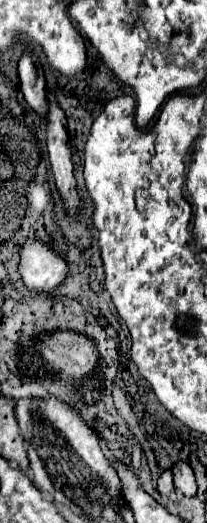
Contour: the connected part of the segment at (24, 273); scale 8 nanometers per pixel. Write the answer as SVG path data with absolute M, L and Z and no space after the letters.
M25 239L19 247L19 273L27 291L49 295L67 277L67 263L39 239Z

